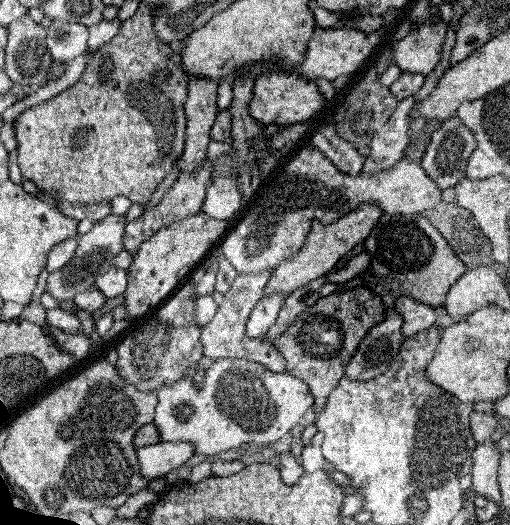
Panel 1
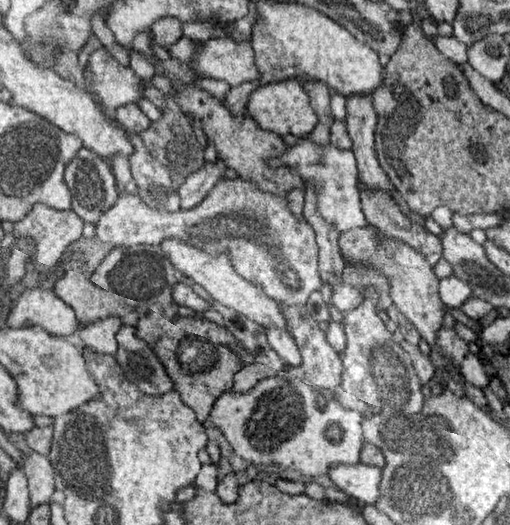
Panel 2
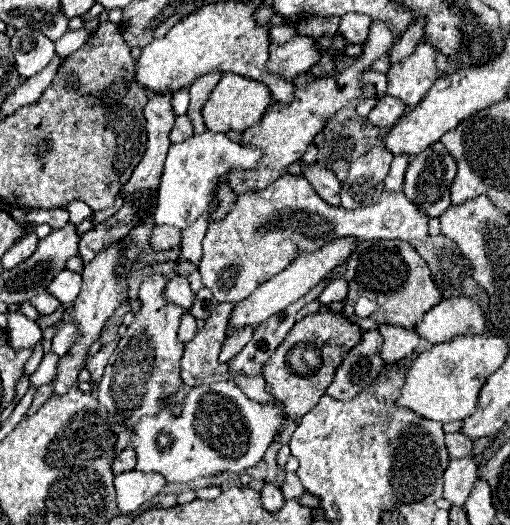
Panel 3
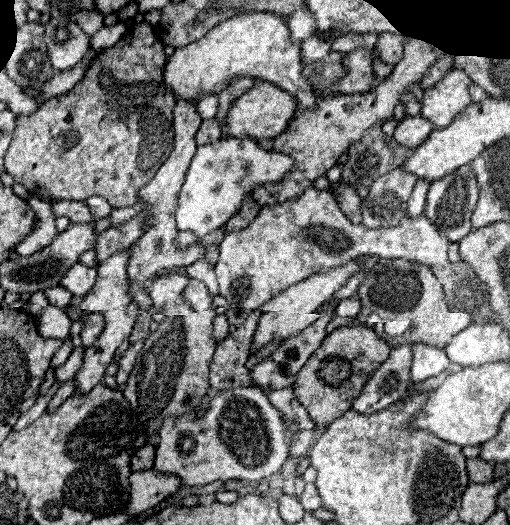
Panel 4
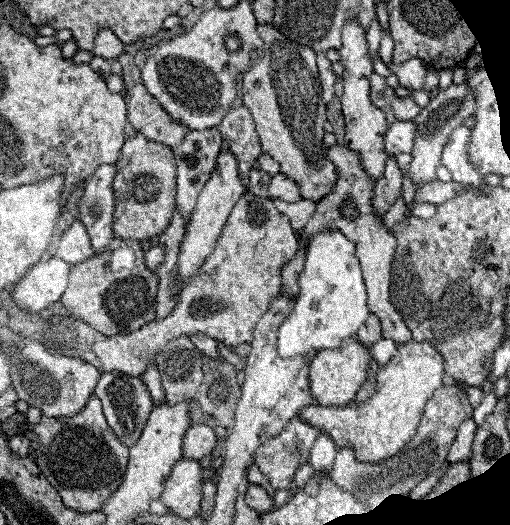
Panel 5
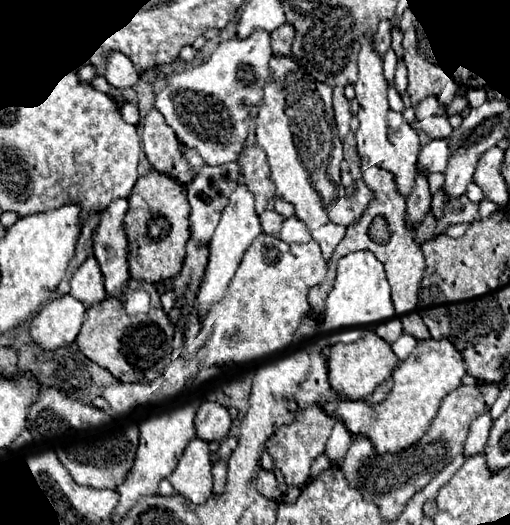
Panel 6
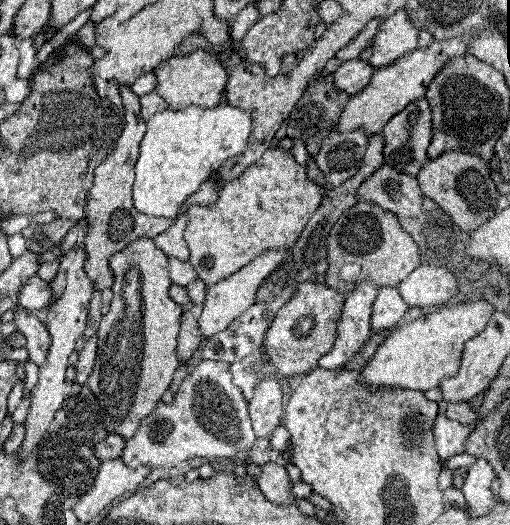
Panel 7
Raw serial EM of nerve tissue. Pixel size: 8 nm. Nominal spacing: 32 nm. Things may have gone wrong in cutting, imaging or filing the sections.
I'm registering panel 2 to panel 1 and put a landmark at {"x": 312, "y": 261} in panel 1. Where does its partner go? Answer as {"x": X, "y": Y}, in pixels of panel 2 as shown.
{"x": 230, "y": 289}

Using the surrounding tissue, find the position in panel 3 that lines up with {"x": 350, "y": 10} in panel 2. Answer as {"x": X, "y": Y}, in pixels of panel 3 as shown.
{"x": 171, "y": 5}

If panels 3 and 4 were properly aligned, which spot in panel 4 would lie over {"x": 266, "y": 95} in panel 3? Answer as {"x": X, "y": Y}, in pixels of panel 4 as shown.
{"x": 296, "y": 106}

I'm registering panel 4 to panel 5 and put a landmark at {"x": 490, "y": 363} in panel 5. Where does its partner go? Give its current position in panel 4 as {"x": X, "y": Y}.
{"x": 123, "y": 39}

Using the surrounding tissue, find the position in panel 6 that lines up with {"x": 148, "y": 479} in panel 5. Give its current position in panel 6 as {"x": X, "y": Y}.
{"x": 159, "y": 459}

